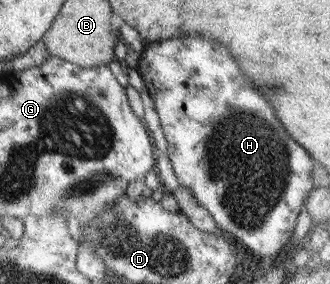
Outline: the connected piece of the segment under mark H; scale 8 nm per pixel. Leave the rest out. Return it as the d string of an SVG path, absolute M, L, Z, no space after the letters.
M183 37L183 39L166 39L165 41L145 42L144 50L139 56L138 67L139 73L143 76L146 83L146 89L151 94L151 98L155 104L161 128L165 138L167 138L168 157L171 159L171 165L180 187L187 187L191 191L191 195L195 197L195 201L205 207L213 216L218 229L225 231L227 235L235 238L240 246L249 248L255 255L274 258L278 253L287 247L290 238L294 233L297 218L304 207L305 200L309 197L310 191L314 187L313 167L314 160L309 153L297 141L289 139L287 131L281 127L281 123L275 117L273 107L269 107L267 99L257 95L257 89L251 87L251 83L241 75L235 59L229 55L229 51L225 51L225 47L217 45L215 41L209 41L205 37Z

